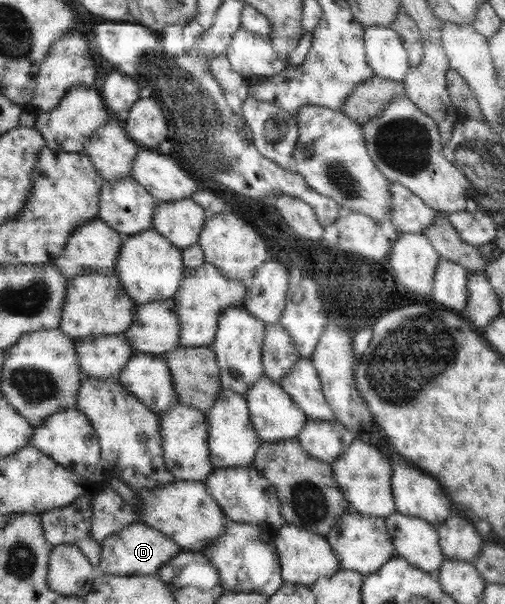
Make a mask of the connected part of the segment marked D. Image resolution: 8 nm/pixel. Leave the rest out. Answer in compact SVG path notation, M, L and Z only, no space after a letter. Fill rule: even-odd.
M143 522L126 526L121 533L113 533L101 542L98 573L105 575L154 575L172 556L179 554L180 548L167 535L151 528Z

